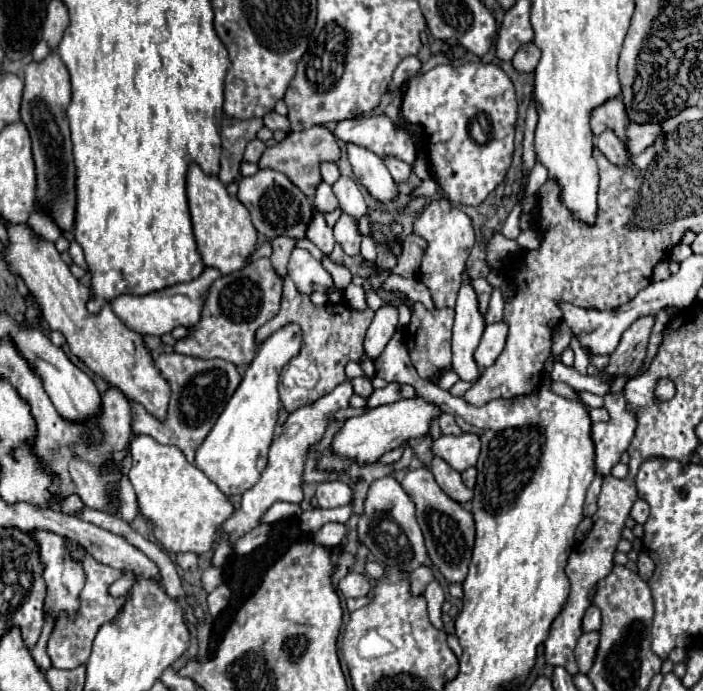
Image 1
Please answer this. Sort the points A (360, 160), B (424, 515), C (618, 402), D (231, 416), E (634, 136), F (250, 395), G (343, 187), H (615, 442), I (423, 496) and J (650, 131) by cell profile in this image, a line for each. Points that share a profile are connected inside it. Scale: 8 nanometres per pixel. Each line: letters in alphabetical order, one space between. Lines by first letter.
A
B I
C H
D F
E J
G

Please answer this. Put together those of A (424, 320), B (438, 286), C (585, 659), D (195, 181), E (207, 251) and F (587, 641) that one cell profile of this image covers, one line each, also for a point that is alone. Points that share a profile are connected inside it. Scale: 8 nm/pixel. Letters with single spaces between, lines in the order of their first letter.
A
B
C F
D E

